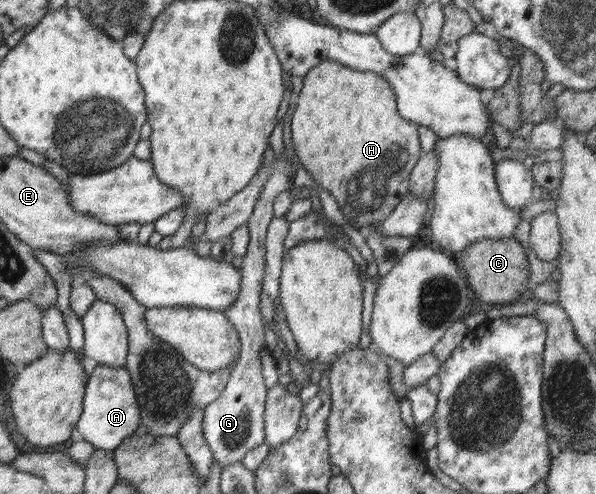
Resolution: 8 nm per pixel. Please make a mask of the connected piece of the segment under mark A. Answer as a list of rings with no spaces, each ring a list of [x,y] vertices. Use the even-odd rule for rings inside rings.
[[[97,365],[88,374],[83,411],[76,423],[76,430],[82,436],[82,440],[90,442],[95,449],[113,452],[125,439],[135,435],[139,426],[140,409],[130,373],[125,368]]]

